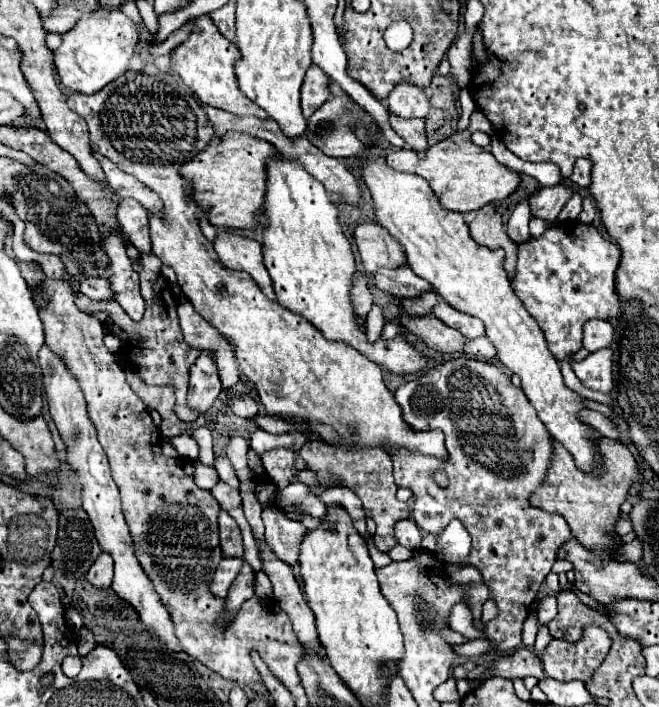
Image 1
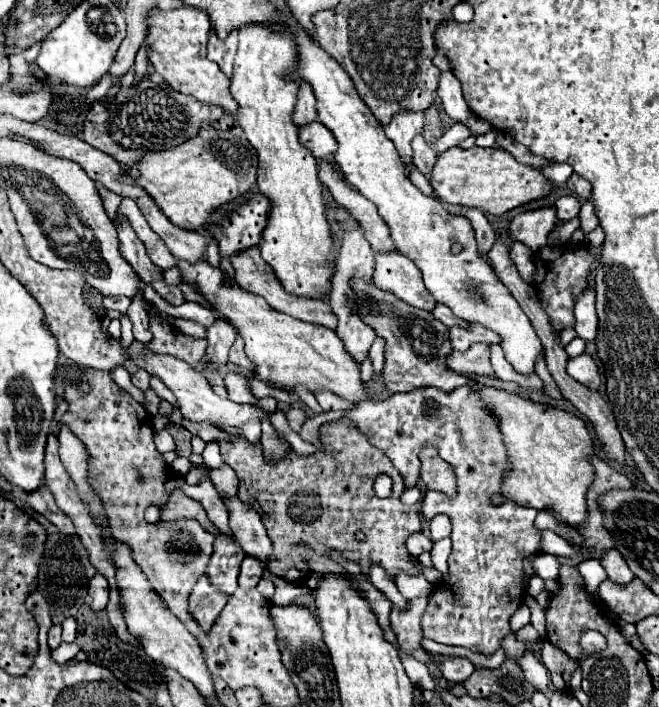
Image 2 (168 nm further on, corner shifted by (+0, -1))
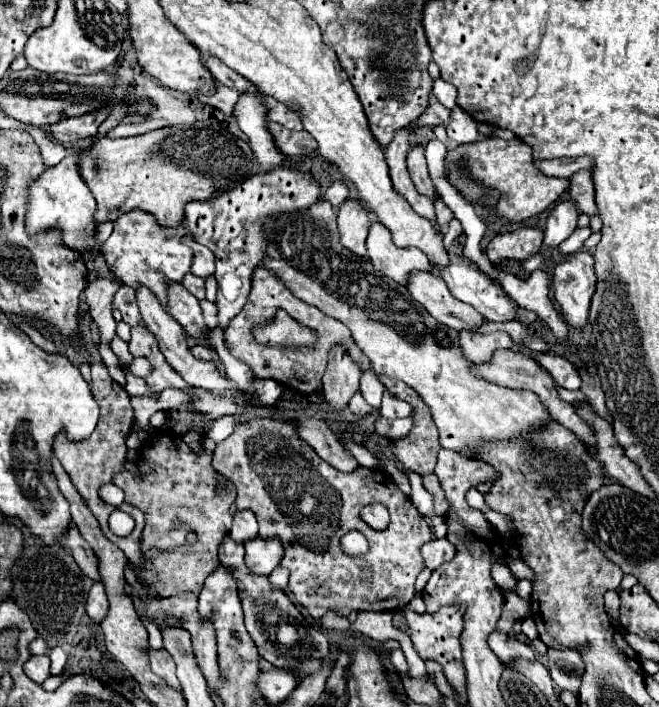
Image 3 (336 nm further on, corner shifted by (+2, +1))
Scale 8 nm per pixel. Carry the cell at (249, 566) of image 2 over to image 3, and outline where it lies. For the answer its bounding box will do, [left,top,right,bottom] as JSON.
[246,539,282,575]

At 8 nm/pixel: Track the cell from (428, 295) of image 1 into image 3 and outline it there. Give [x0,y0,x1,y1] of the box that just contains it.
[264,201,552,455]

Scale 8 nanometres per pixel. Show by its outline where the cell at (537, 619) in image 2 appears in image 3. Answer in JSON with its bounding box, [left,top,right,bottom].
[492,563,518,593]

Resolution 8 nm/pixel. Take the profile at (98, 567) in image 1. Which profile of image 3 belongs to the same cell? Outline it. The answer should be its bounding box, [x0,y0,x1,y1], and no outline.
[86,581,108,621]

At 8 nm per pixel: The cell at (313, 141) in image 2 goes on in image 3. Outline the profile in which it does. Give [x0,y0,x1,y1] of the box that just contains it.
[268,123,316,157]

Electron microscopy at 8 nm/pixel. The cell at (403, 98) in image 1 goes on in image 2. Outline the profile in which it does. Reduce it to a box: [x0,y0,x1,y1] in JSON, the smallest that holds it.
[386,111,424,177]

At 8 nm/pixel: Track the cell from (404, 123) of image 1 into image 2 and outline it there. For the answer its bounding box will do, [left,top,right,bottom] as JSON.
[412,135,436,177]

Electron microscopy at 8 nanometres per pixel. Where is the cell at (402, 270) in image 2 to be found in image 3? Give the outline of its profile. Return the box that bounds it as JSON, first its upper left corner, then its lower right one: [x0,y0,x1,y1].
[406,273,484,331]

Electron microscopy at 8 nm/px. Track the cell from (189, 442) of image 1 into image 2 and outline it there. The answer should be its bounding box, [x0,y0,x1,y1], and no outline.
[154,431,174,453]

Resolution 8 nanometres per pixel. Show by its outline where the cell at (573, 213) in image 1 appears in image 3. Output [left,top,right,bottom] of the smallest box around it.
[544,201,578,249]

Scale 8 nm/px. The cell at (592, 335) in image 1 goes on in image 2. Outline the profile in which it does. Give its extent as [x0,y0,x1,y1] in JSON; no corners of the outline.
[574,291,598,341]

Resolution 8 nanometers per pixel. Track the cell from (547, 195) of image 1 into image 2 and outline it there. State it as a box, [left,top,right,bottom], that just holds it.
[508,209,556,253]

